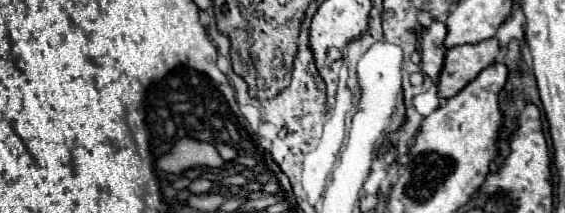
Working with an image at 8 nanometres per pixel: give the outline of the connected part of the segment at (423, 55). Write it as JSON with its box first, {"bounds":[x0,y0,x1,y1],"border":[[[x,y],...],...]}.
{"bounds":[416,20,446,78],"border":[[[434,20],[428,28],[416,30],[418,42],[420,42],[420,68],[426,72],[430,78],[436,78],[442,70],[444,64],[444,36],[446,36],[446,26],[438,20]]]}

